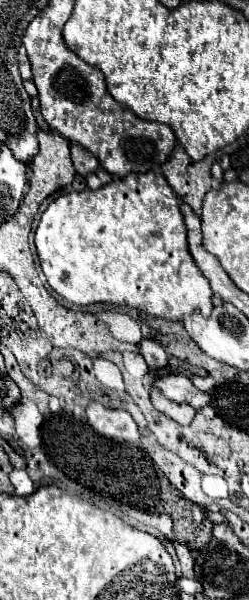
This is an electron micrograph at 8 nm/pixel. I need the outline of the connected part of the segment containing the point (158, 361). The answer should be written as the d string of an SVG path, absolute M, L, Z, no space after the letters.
M141 339L139 351L145 357L145 361L147 361L151 371L159 371L159 369L163 369L167 365L167 353L165 353L165 349L157 341Z

